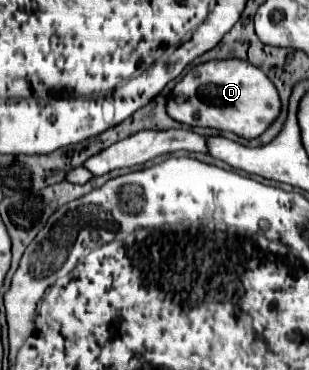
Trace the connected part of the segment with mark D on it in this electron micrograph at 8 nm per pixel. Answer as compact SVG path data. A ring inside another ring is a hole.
M214 59L196 65L176 83L166 113L190 127L212 127L232 131L244 139L260 137L280 111L280 97L272 81L244 59Z

